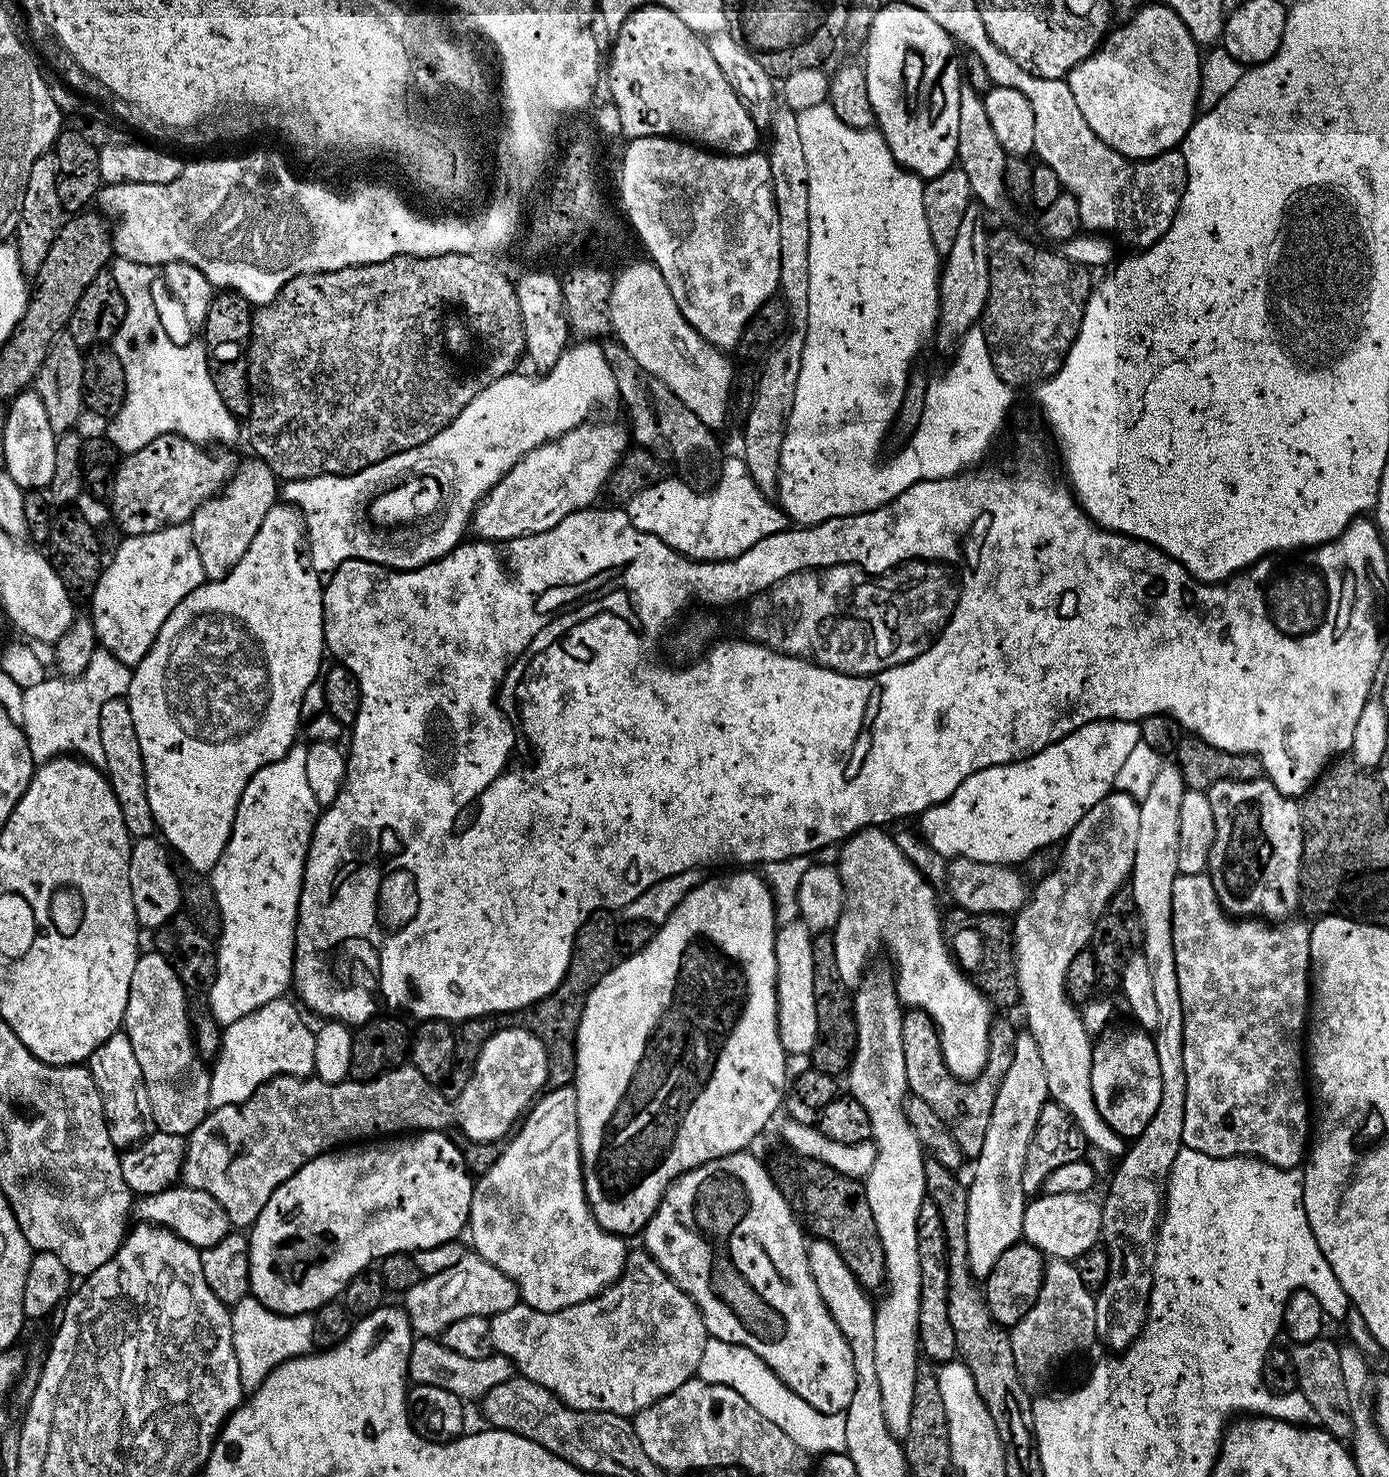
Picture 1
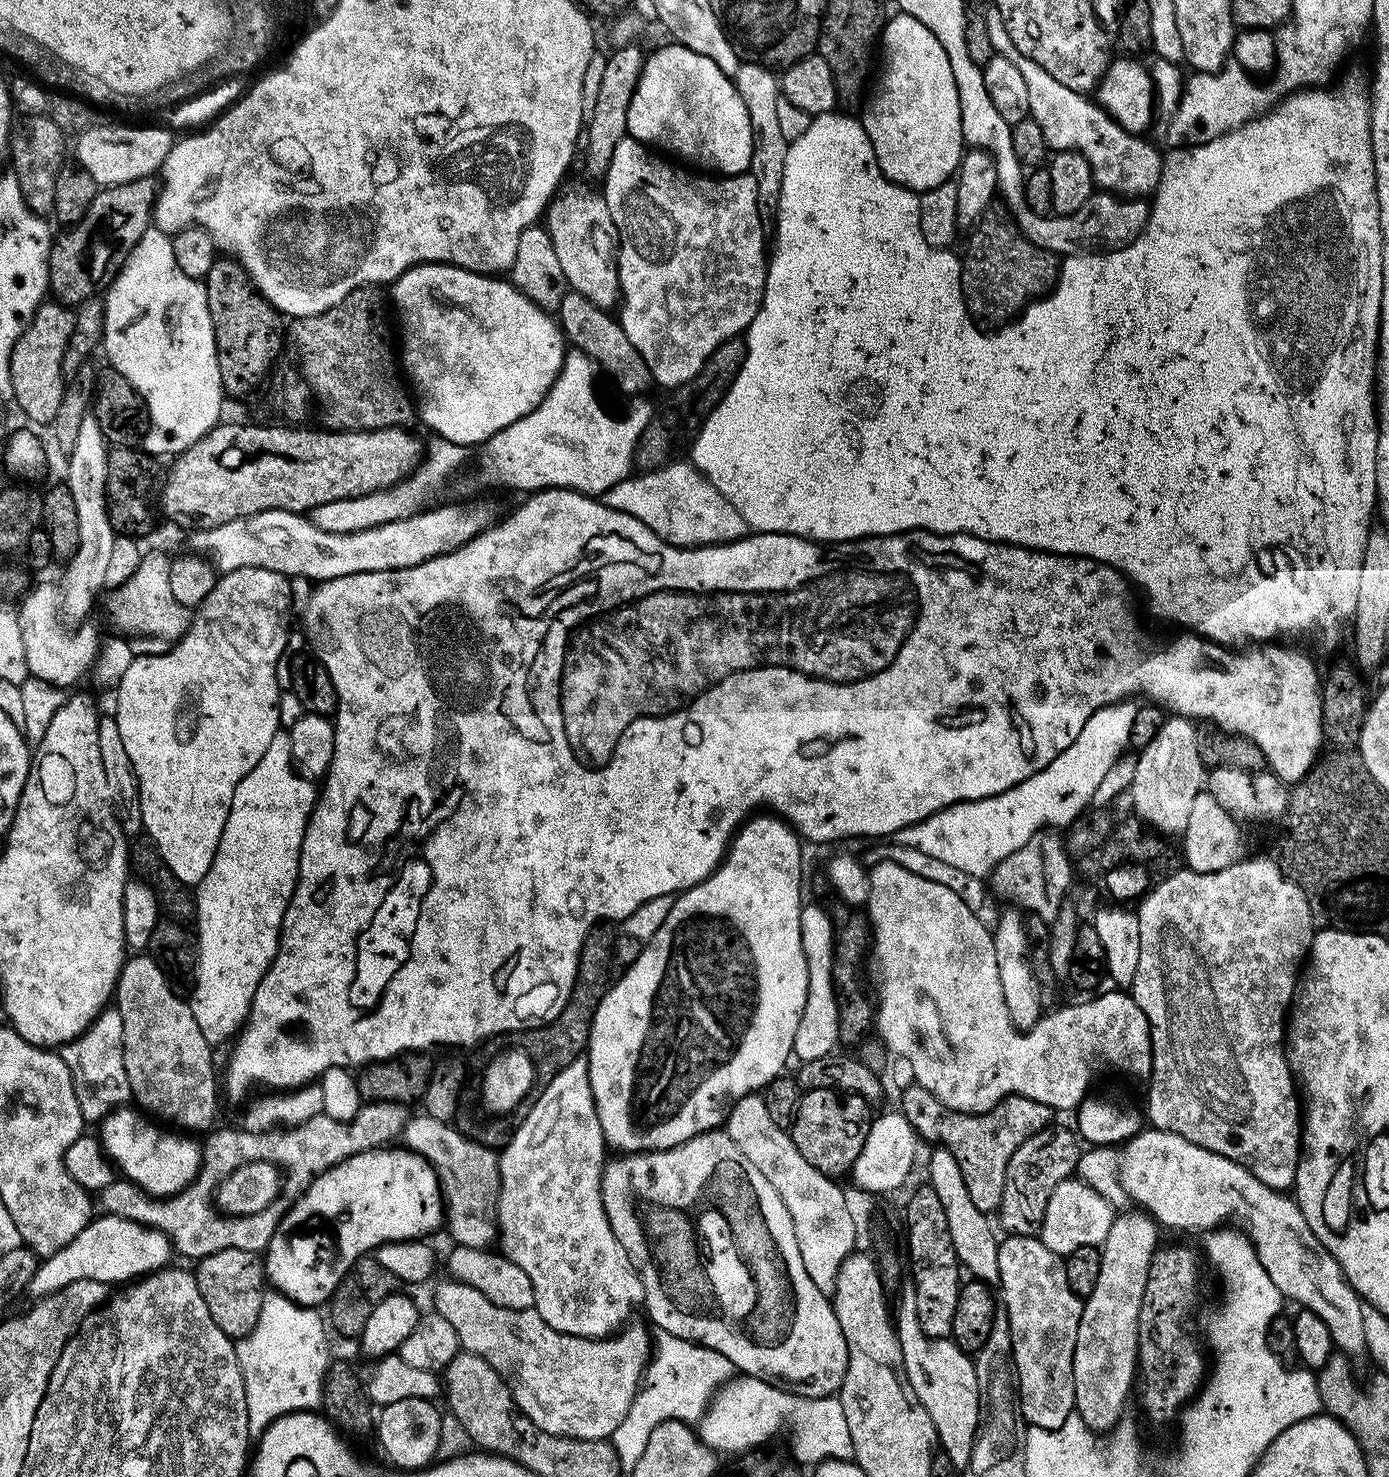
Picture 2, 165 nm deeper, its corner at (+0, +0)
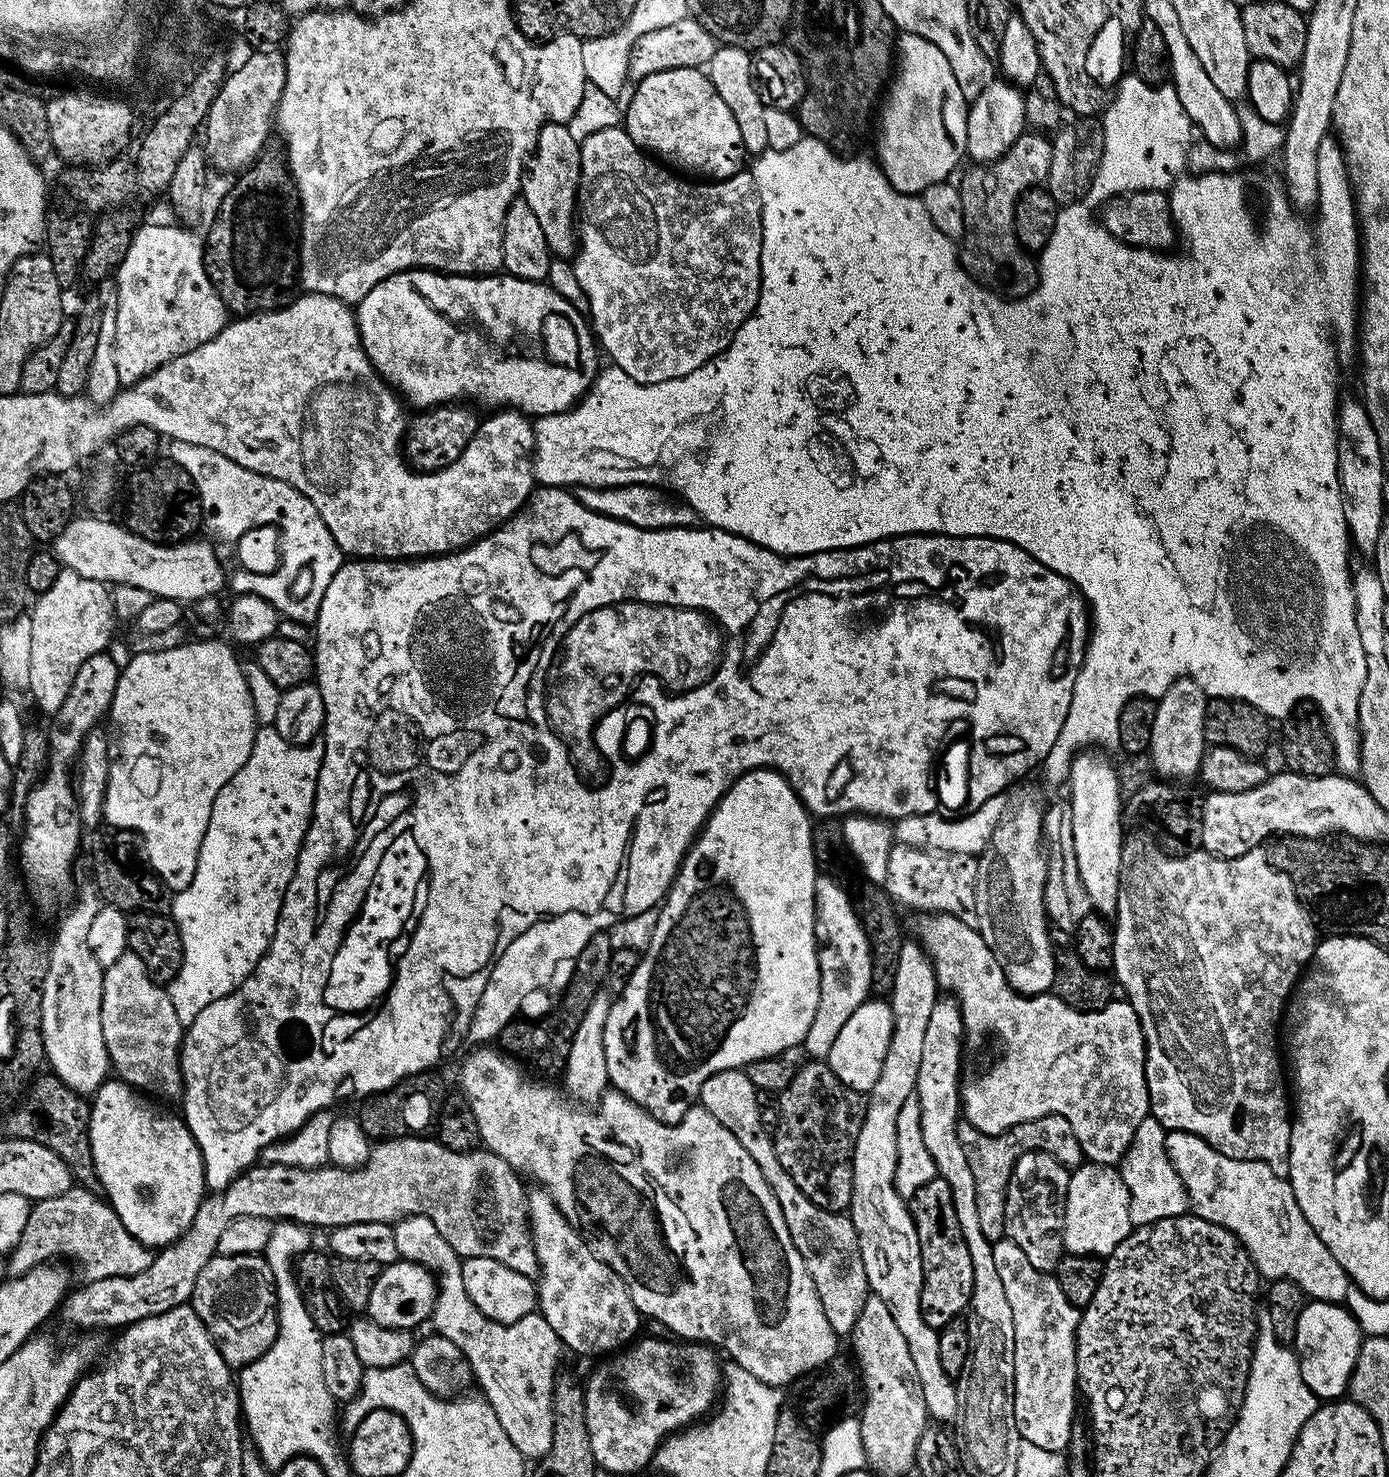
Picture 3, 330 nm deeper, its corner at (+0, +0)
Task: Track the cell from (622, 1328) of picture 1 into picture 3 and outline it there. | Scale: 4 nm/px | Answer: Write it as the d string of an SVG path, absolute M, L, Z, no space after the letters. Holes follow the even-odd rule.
M403 1216L394 1225L394 1242L398 1245L401 1260L420 1264L427 1272L438 1278L436 1301L430 1317L430 1324L436 1327L433 1328L435 1335L450 1338L450 1342L454 1342L454 1346L462 1350L468 1365L472 1367L475 1383L477 1385L480 1383L479 1391L494 1410L494 1414L498 1414L498 1422L502 1422L502 1430L506 1430L506 1438L510 1438L510 1442L529 1461L539 1461L540 1457L545 1456L550 1450L552 1441L552 1386L561 1367L559 1366L560 1352L562 1353L558 1334L554 1334L550 1322L546 1322L546 1318L536 1310L513 1324L499 1324L486 1318L486 1314L482 1314L482 1310L478 1310L478 1306L470 1302L470 1294L466 1294L466 1286L462 1282L460 1273L462 1257L456 1253L454 1246L450 1246L450 1242L446 1242L446 1238L442 1238L442 1234L438 1234L438 1226L434 1226L430 1218Z

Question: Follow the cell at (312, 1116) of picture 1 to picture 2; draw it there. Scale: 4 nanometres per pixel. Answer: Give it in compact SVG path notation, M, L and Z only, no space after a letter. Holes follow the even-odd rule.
M391 1100L368 1102L361 1107L360 1113L351 1122L347 1120L331 1120L329 1116L321 1114L303 1121L301 1124L294 1124L285 1127L283 1130L278 1130L282 1132L274 1132L275 1130L250 1132L245 1131L240 1126L235 1126L235 1128L217 1127L215 1130L207 1133L207 1136L209 1135L208 1141L203 1141L203 1160L200 1164L200 1170L195 1180L187 1188L181 1189L180 1192L173 1196L157 1198L141 1191L140 1188L127 1179L116 1178L109 1182L106 1187L99 1189L96 1202L99 1209L107 1215L125 1216L128 1220L138 1221L138 1223L145 1227L158 1229L172 1241L173 1251L177 1255L180 1253L188 1258L193 1258L193 1261L196 1262L199 1262L202 1257L214 1254L218 1250L246 1250L247 1252L260 1254L267 1249L274 1230L280 1225L280 1216L272 1210L250 1214L249 1216L225 1216L221 1214L214 1207L214 1193L220 1181L226 1179L234 1170L238 1170L238 1166L249 1164L250 1162L258 1162L259 1160L265 1160L279 1166L287 1175L288 1172L292 1176L298 1175L300 1172L299 1162L288 1157L288 1140L294 1139L295 1136L308 1136L308 1141L305 1142L304 1148L308 1151L308 1164L310 1167L317 1167L316 1169L333 1168L334 1165L341 1164L342 1161L354 1154L371 1150L377 1146L387 1145L390 1142L388 1140L394 1136L399 1137L410 1119L410 1112L407 1112L404 1108L407 1107L403 1103Z

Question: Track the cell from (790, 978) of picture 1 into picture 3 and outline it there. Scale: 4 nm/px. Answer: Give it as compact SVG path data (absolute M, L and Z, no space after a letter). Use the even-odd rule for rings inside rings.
M832 874L817 875L814 882L814 898L816 899L816 953L820 967L820 997L818 1010L814 1010L814 1022L810 1022L810 1030L806 1030L802 1048L812 1058L827 1058L830 1046L834 1046L838 1033L850 1014L858 1010L864 1001L869 999L872 987L872 951L866 938L864 923L856 913L853 897L839 884Z

